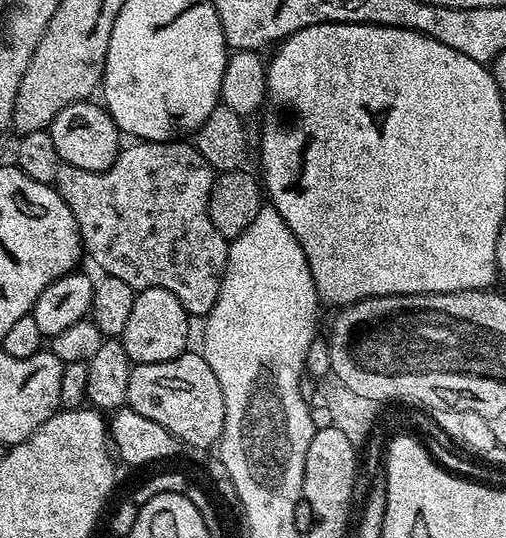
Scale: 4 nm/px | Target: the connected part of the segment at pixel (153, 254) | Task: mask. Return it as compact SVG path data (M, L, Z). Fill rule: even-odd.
M136 141L131 145L133 147L125 146L114 165L105 171L87 171L61 163L54 184L56 192L74 213L87 258L89 255L104 275L118 277L135 289L166 289L178 297L189 316L206 317L210 309L214 309L214 301L218 301L218 289L228 264L229 244L229 240L214 229L207 212L214 178L212 167L188 141Z

